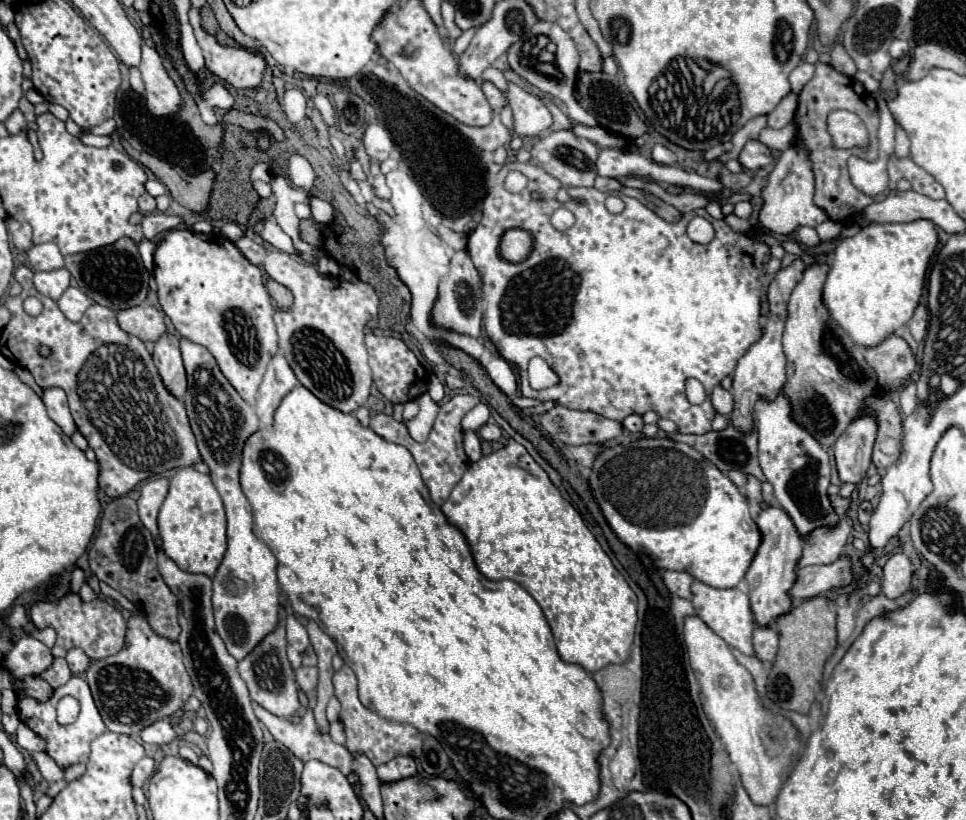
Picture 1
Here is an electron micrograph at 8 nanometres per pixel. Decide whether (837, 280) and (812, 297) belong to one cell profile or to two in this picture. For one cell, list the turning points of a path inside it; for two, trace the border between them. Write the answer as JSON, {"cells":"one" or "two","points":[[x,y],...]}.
{"cells":"two","points":[[830,262],[830,270],[823,286],[822,297],[833,322],[840,325],[850,335],[853,342],[857,344]]}

